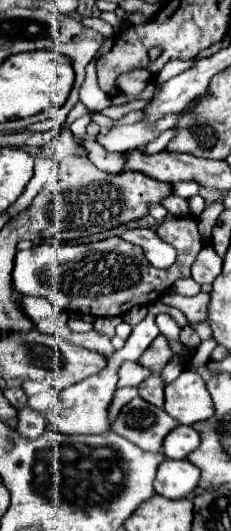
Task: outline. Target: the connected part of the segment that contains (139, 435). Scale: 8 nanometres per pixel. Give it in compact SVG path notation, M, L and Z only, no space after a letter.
M141 398L131 400L119 412L119 418L113 422L113 430L137 444L147 452L161 452L165 436L179 422L171 418L163 408L151 406Z

